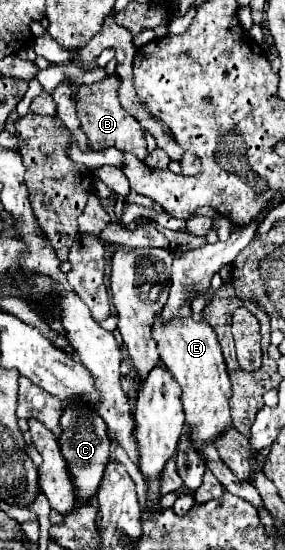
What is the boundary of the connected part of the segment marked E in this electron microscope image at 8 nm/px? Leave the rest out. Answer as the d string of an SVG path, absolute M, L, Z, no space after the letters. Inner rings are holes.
M157 314L153 338L157 342L161 362L173 372L177 384L181 386L181 402L185 410L185 420L191 428L191 440L197 448L201 446L201 442L215 440L217 434L231 426L231 380L213 326L205 320L197 322L193 318L171 318L171 322L163 322L163 316Z

